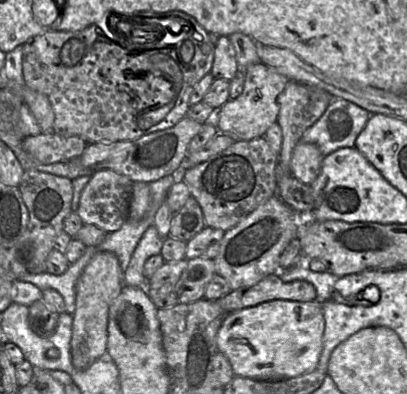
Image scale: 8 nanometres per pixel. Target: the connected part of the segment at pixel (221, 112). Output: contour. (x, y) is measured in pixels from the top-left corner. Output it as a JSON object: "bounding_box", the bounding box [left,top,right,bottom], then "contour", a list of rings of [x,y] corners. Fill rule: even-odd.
{"bounding_box":[211,63,290,141],"contour":[[[262,63],[249,65],[244,69],[245,83],[242,93],[234,100],[229,99],[214,114],[211,120],[220,133],[230,136],[234,141],[250,141],[263,137],[268,128],[277,122],[278,97],[290,81]]]}

